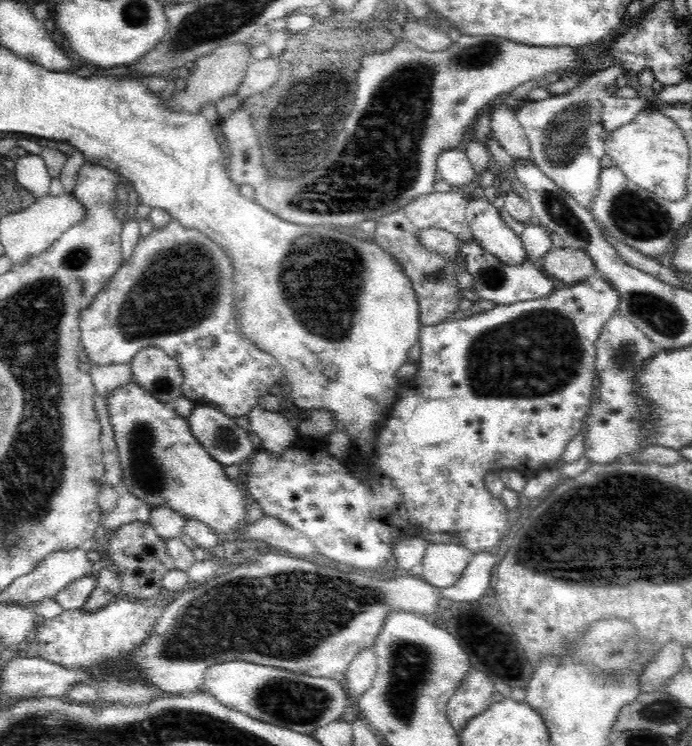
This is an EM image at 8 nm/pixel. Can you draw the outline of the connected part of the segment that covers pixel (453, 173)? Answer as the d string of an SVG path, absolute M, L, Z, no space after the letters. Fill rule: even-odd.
M462 147L442 152L436 161L436 169L451 186L463 187L481 181Z

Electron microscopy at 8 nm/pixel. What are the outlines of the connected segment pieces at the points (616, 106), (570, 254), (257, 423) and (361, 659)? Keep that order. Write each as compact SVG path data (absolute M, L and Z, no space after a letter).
M615 62L601 71L584 76L581 83L566 93L530 101L518 110L516 117L528 138L533 162L548 179L570 194L586 210L599 192L600 160L606 154L606 140L612 132L630 124L644 108L656 106L646 97L620 98L608 93L610 84L625 70Z
M568 247L552 248L544 258L543 269L570 285L585 281L592 275L600 276L600 270L584 250Z
M252 407L248 414L249 431L257 434L262 441L261 449L279 455L285 453L300 439L297 429L278 411Z
M366 648L352 660L352 664L346 669L346 679L343 682L344 689L351 697L359 698L372 686L377 667L377 657L373 648Z

